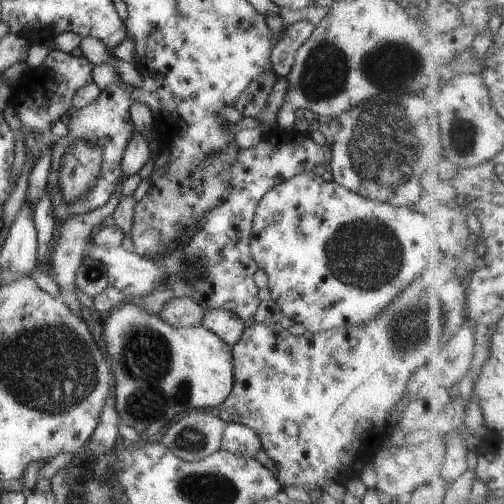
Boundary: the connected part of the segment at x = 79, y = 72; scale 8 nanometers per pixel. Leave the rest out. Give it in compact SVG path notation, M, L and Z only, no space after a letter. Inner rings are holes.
M52 49L42 63L16 82L17 89L12 93L11 102L16 116L20 119L21 132L25 142L27 156L34 167L40 152L54 144L52 126L68 113L73 106L76 91L93 81L93 64L84 56ZM35 131L35 133L33 133Z

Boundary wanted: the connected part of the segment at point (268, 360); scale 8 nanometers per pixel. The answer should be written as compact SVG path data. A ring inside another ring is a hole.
M444 255L444 261L438 265L427 266L420 276L417 276L391 303L387 304L372 320L365 325L359 327L340 327L337 329L328 329L322 332L306 331L299 337L295 337L288 329L284 329L280 323L266 325L254 321L251 325L247 325L236 344L233 344L233 373L235 374L235 382L228 398L220 404L219 417L227 423L240 423L248 425L260 439L263 450L267 456L274 461L278 470L277 479L280 484L286 487L298 486L298 488L320 486L326 480L332 480L345 484L348 480L359 478L362 468L371 460L374 455L372 445L382 446L387 440L389 425L388 417L390 410L395 405L405 401L405 388L411 374L424 366L426 360L432 356L442 357L448 343L450 343L450 324L452 324L452 336L455 337L460 329L467 322L466 306L469 306L466 300L466 286L462 284L462 279L468 283L470 279L470 259L456 258L454 255Z

